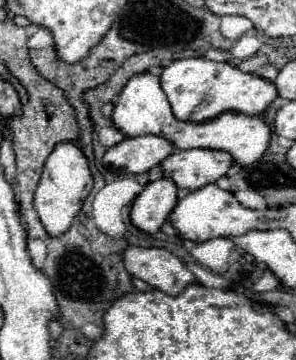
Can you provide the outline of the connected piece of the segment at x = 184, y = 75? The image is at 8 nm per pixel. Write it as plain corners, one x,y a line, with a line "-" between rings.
204,58
176,60
160,74
162,90
166,92
172,112
182,122
208,122
224,112
238,112
248,116
262,114
278,96
276,86
256,74
240,72
228,62
212,62

